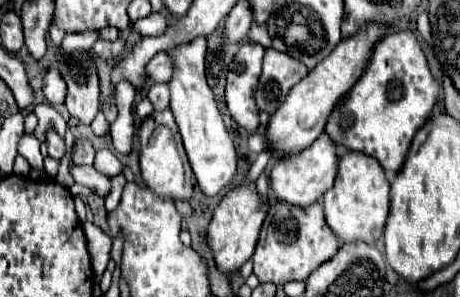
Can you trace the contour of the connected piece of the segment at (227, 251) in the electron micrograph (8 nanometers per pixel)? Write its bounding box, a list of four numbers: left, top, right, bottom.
[207,180,269,276]

